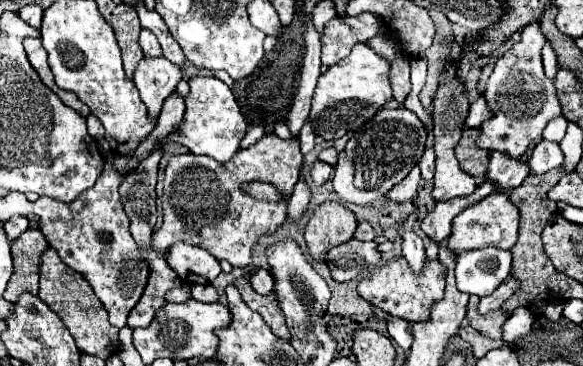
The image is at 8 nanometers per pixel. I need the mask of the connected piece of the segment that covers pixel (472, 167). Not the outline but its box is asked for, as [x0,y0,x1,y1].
[455,127,489,177]

